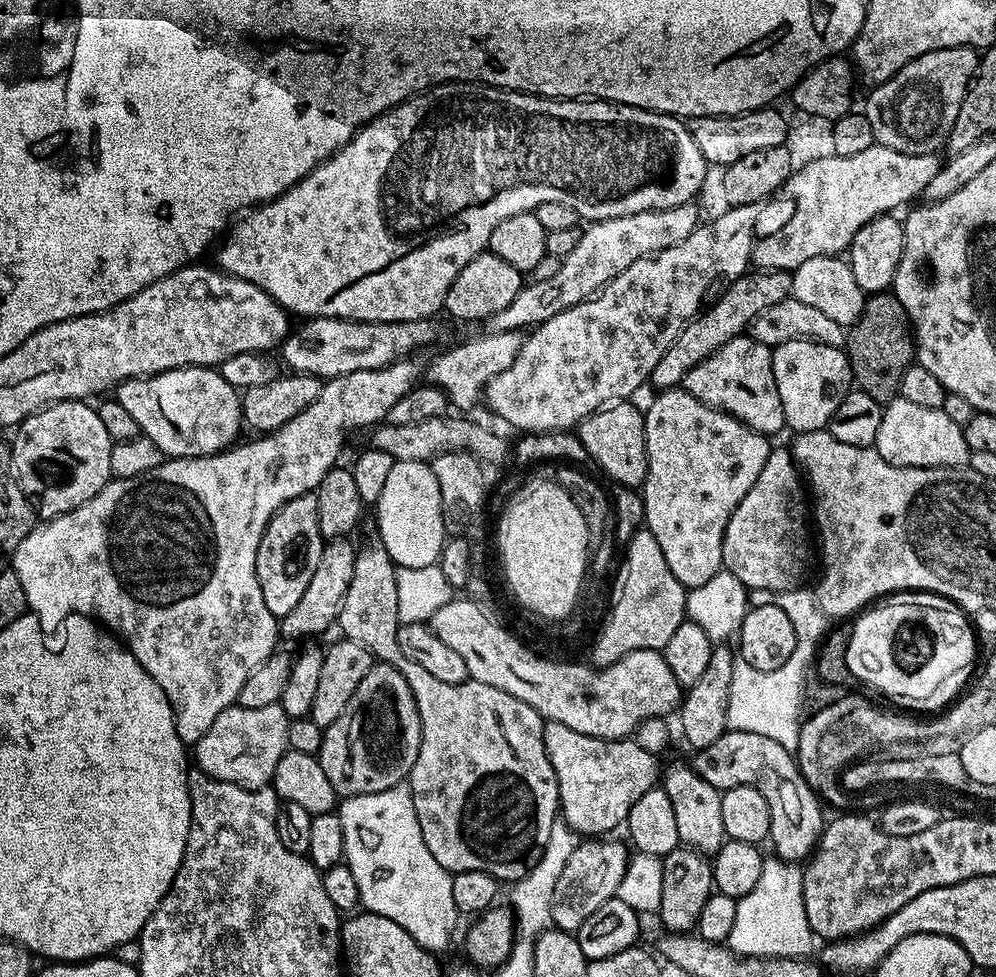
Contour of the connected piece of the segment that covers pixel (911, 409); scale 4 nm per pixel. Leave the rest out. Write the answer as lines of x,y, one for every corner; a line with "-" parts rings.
891,400
884,408
882,426
878,426
878,438
874,445
878,454
894,466
914,468
963,468
970,455
961,424
946,418
943,408
926,410
914,402

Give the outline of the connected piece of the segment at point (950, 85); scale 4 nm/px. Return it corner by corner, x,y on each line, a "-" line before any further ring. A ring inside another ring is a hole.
943,48
916,56
914,62
902,66
902,70
894,74
894,78
875,85
869,91
872,93
868,96
866,115
870,118
870,126
874,126
876,143
902,154
939,153
948,143
954,118
958,118
958,106
962,106
962,98
976,74
977,63
978,52
975,48

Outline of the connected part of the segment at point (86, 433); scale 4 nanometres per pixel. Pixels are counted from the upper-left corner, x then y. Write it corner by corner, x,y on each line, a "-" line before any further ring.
63,400
57,404
50,404
47,408
42,409
42,411
30,414
21,424
16,425
14,429
14,435
16,437
10,440
10,447
12,449
12,472
18,483
20,483
21,490
23,490
25,496
32,503
33,509
41,517
51,518
53,516
61,516
70,510
74,510
78,506
82,506
86,502
90,502
90,498
94,498
94,494
102,491
108,485
108,481
113,479
113,474
110,470
110,450
112,449
113,442
110,434
106,434
106,430
102,427
102,418
98,418
96,408
90,405
91,403
83,400

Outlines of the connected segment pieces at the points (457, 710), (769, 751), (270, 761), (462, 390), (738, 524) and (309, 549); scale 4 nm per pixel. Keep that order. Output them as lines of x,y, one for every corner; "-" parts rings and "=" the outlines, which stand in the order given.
375,547
368,548
365,552
363,549
356,557
354,578
350,578
350,590
346,590
346,598
340,607
338,628
344,631
341,632
343,639
362,642
362,646
366,646
370,650
372,657
377,661
394,666
402,674
402,678
406,678
406,682
410,682
410,690
414,694
414,702
418,706
418,714
420,715
420,749
418,750
416,764
412,767
412,773
408,775
406,783
412,789
414,810
418,814
418,826
422,826
424,845
428,847
430,854
434,854
436,861
447,872
455,874
466,870
482,870
486,874
496,877
497,881
500,882
505,882
504,880
508,880
507,882
518,881
535,866
538,858
542,858
542,850
550,838
550,826
554,826
560,812
558,778
554,774
554,766
550,762
546,742
544,741
545,717
540,716
538,710
534,710
534,706
522,702
522,698
514,698
514,694
510,694
506,690
486,686
482,682
471,678
463,680
460,684
442,682
438,678
433,678
422,666
418,666
418,662
410,662
410,658
406,658
406,654
402,654
402,646
398,646
398,630
401,623
398,618
397,565
392,563
392,559
388,556
388,551
384,547
=
726,731
722,738
710,742
710,746
699,749
690,760
690,767
710,786
727,790
734,786
757,788
766,798
772,815
771,835
776,836
775,855
789,862
804,862
811,857
820,842
826,823
826,815
820,807
822,801
806,783
800,766
791,751
783,748
765,735
=
271,704
270,706
258,706
257,708
241,708
233,706
222,710
222,714
218,714
218,718
214,718
214,724
210,726
210,730
206,730
206,734
202,734
202,738
194,745
194,752
196,752
196,760
194,756
194,764
201,772
205,772
208,776
213,776
215,780
222,782
230,782
234,786
242,786
243,788
267,788
272,783
274,778
274,770
278,770
278,762
282,758
282,754
289,751
288,747
288,721
289,717
281,710
279,704
=
485,331
483,335
484,336
476,336
473,340
462,341
457,348
450,349
449,352
438,357
429,368
426,368
427,379
448,395
453,409
464,410
460,408
472,408
476,403
481,403
484,387
487,386
495,376
502,374
502,370
506,370
506,366
510,366
510,362
514,362
514,358
518,358
518,352
525,341
525,337
521,335
520,332
=
773,447
762,474
758,474
726,526
722,542
724,568
749,590
799,588
805,583
808,559
814,556
813,545
808,545
808,528
810,532
810,500
801,469
787,447
=
307,492
286,502
273,514
262,534
262,542
258,542
256,555
258,586
262,586
262,598
270,614
277,618
290,614
292,607
301,600
310,577
318,567
318,558
322,558
325,543
318,526
318,498
315,492

